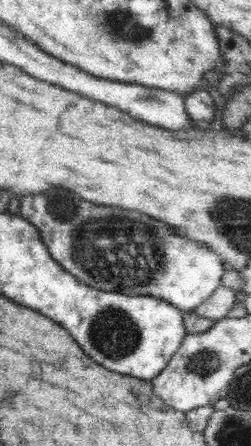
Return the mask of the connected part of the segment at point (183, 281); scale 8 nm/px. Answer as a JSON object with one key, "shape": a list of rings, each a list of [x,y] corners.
{"shape":[[[63,187],[19,197],[20,213],[39,232],[53,260],[88,287],[140,294],[169,302],[182,311],[201,305],[221,286],[223,259],[197,241],[183,239],[169,225],[111,205],[95,205]]]}

